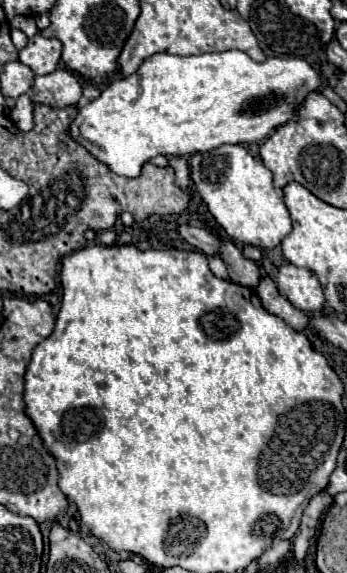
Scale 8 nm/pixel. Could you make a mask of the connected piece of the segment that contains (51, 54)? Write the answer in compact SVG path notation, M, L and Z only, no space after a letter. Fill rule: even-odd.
M40 32L28 40L28 44L20 50L18 60L28 64L34 74L50 74L58 68L62 54L62 42L58 38L46 38Z

